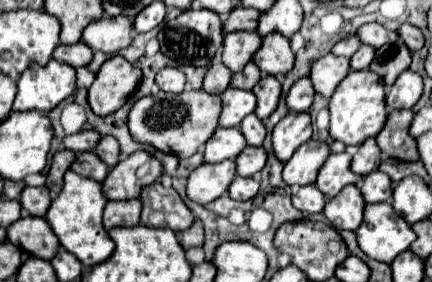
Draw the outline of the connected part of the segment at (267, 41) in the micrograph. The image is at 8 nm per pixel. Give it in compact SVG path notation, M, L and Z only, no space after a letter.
M272 32L264 38L260 50L254 54L254 64L264 74L284 76L294 66L294 52L290 48L290 40L286 36L280 36L278 32Z

